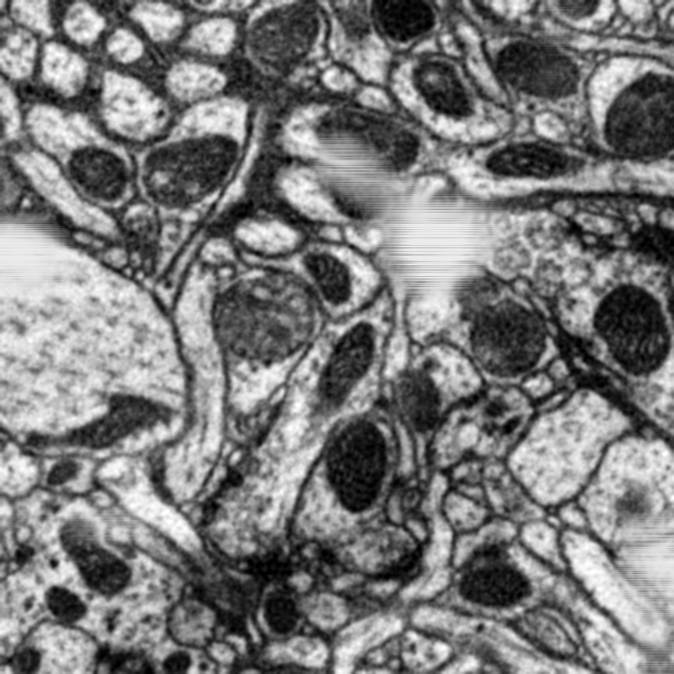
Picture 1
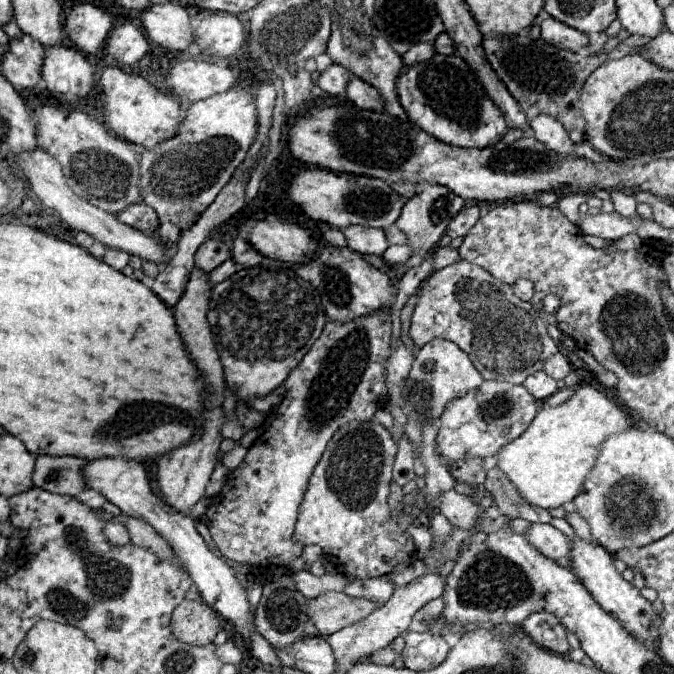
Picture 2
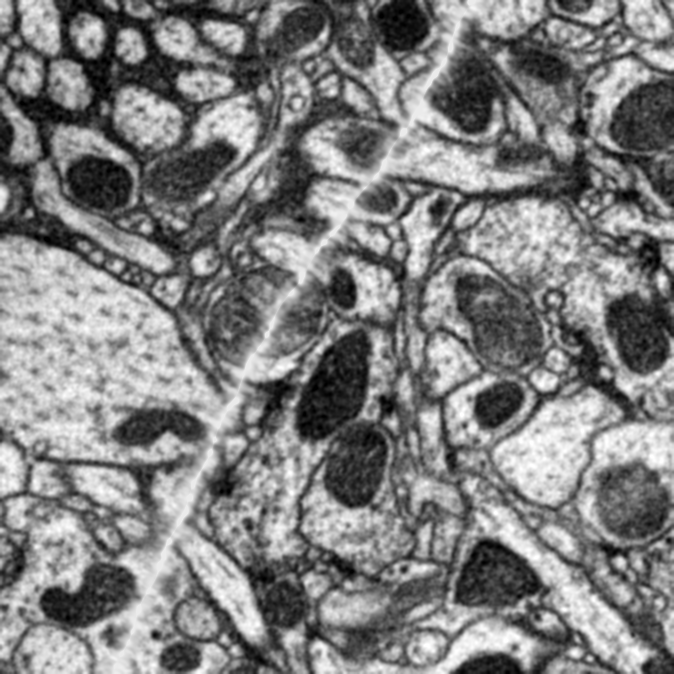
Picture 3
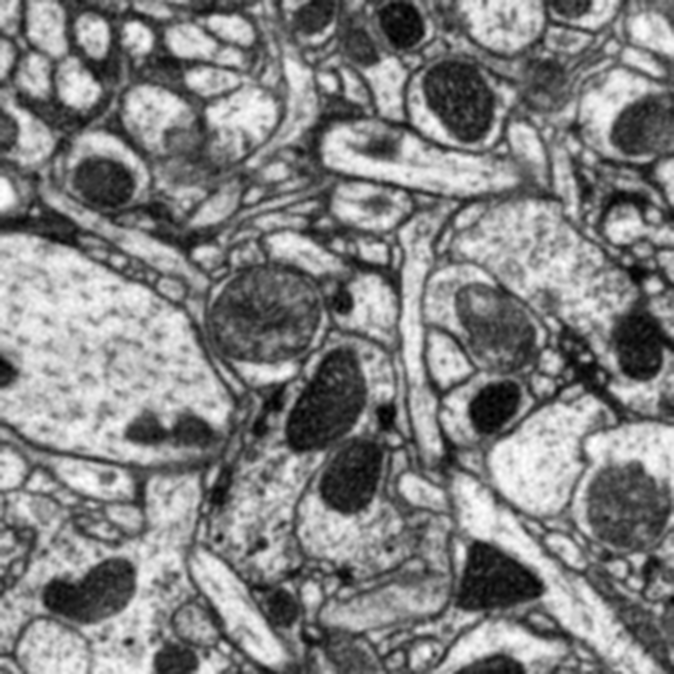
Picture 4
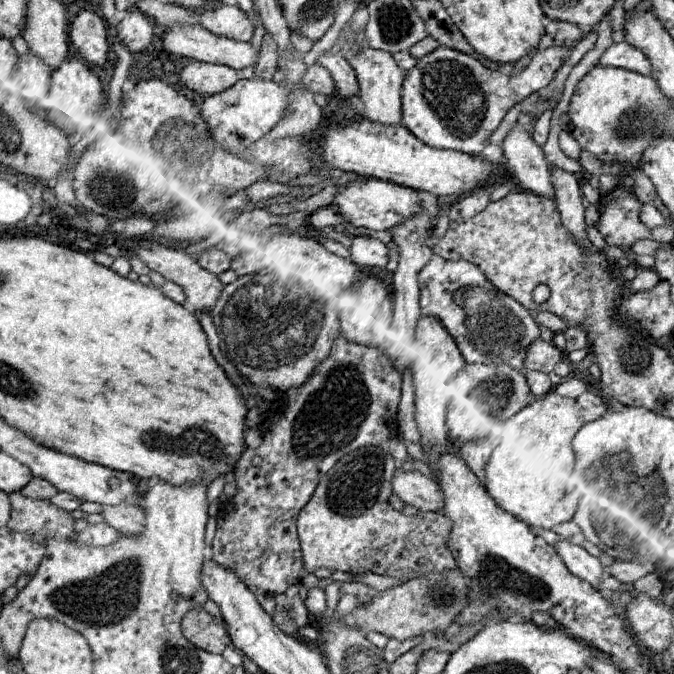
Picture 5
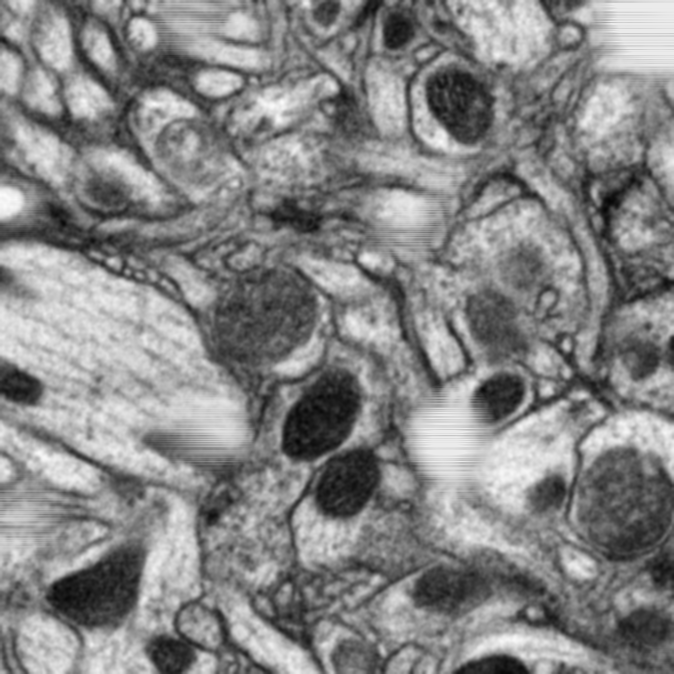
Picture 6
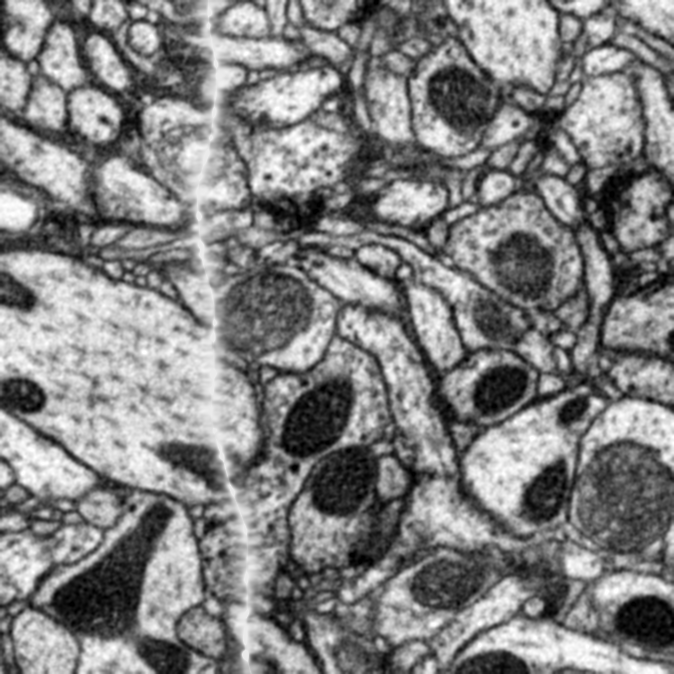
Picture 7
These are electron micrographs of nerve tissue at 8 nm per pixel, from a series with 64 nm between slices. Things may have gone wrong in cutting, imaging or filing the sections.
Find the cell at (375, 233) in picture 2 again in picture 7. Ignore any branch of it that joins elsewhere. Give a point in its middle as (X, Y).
(379, 258)

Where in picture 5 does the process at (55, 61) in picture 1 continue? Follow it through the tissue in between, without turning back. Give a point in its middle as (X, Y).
(74, 88)

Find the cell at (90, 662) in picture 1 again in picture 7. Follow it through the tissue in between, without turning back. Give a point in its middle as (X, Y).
(47, 653)

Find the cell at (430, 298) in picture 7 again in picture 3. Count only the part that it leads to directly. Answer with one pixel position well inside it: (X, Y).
(449, 363)

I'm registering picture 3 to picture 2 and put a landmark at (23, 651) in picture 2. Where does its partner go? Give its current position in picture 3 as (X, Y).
(20, 656)

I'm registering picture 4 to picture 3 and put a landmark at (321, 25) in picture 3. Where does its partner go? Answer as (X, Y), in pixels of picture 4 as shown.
(324, 20)

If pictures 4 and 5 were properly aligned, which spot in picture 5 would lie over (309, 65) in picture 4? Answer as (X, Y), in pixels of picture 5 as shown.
(303, 61)

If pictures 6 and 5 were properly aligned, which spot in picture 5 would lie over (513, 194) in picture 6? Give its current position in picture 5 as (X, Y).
(507, 190)

